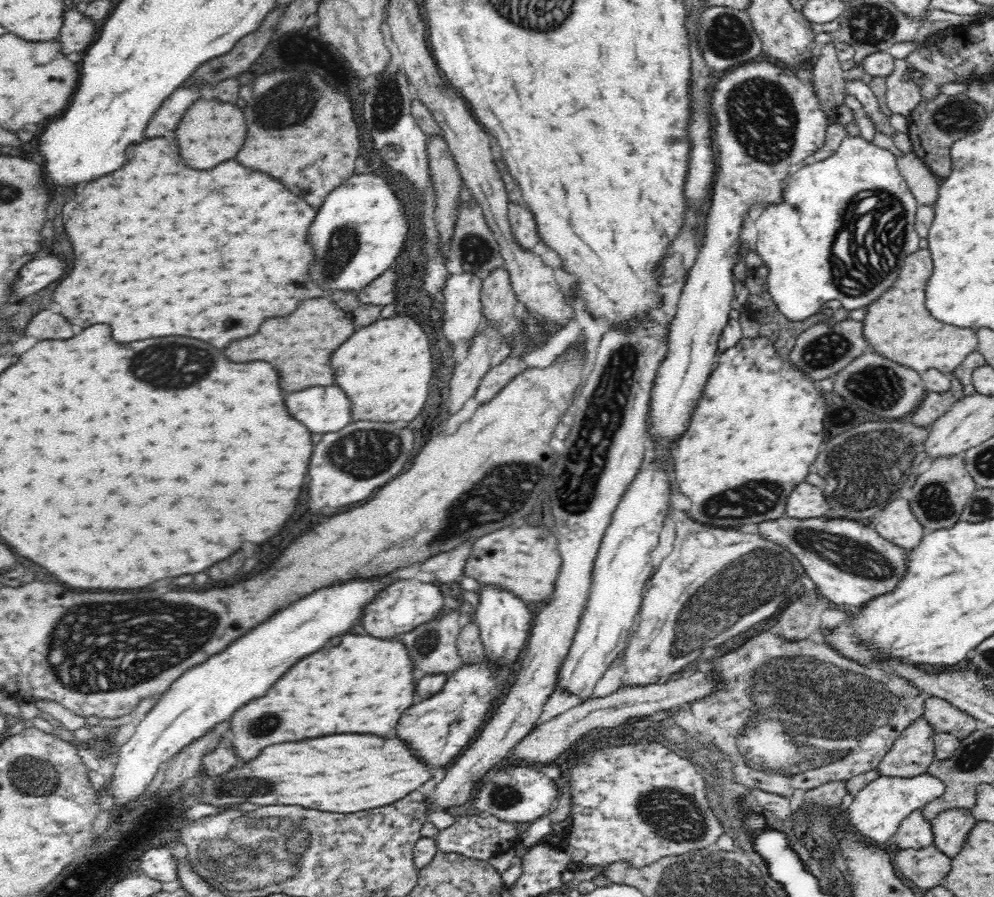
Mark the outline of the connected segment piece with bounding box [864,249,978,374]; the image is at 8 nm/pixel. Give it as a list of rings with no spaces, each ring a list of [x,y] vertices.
[[[919,249],[908,256],[896,284],[884,296],[880,296],[880,300],[868,306],[864,318],[864,338],[870,342],[872,353],[910,367],[917,373],[934,368],[946,374],[954,372],[971,352],[977,350],[978,341],[974,329],[940,324],[930,316],[924,306],[924,288],[930,274],[932,258],[928,250]]]

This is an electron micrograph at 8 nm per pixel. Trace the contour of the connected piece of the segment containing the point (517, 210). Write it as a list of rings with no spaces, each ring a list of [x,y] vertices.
[[[509,201],[508,205],[509,223],[514,241],[527,251],[533,248],[541,241],[539,232],[536,230],[534,216],[524,210],[522,206]]]

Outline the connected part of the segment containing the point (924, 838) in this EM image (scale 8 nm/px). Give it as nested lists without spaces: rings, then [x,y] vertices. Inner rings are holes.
[[[920,809],[911,812],[900,823],[895,835],[897,846],[904,850],[928,848],[934,838],[930,822],[922,817]]]

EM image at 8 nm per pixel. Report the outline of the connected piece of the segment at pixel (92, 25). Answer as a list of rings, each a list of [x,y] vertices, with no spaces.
[[[81,6],[71,10],[66,10],[64,13],[64,22],[61,28],[58,42],[60,42],[61,51],[64,54],[72,54],[72,52],[80,52],[81,50],[87,50],[90,48],[90,44],[96,42],[96,24],[100,26],[100,22],[96,20],[88,20],[88,17],[84,14]]]

